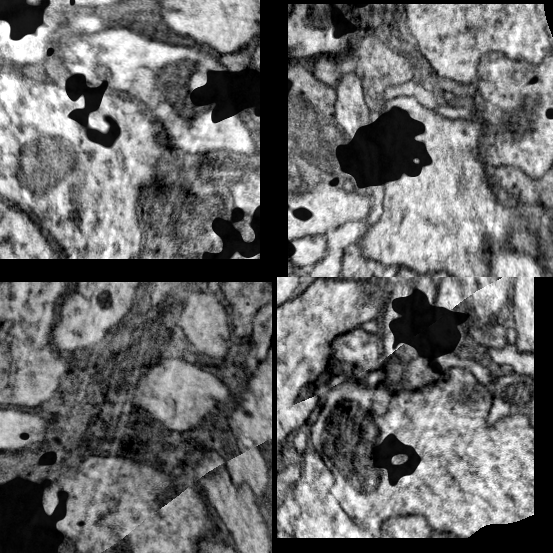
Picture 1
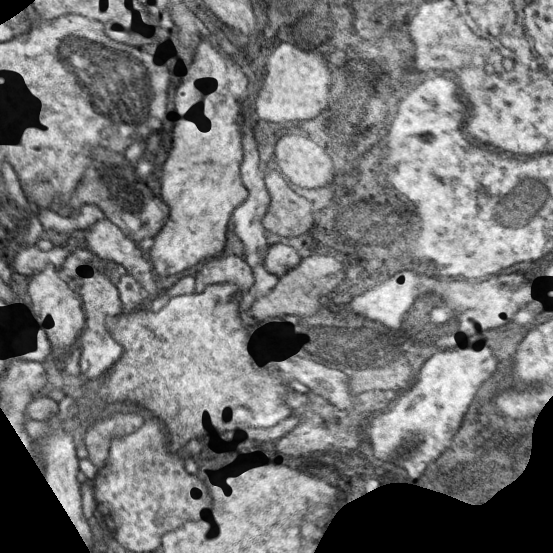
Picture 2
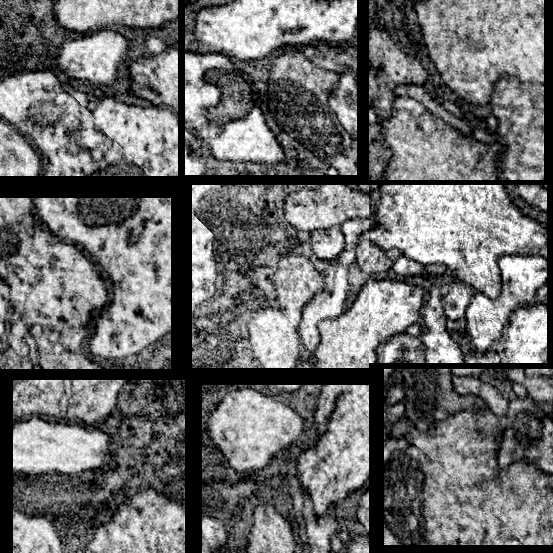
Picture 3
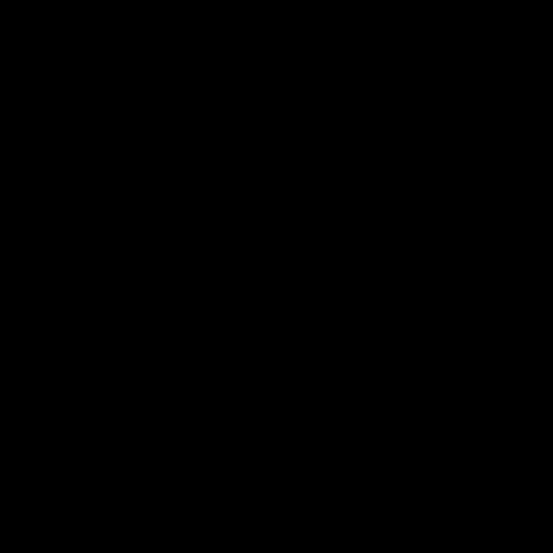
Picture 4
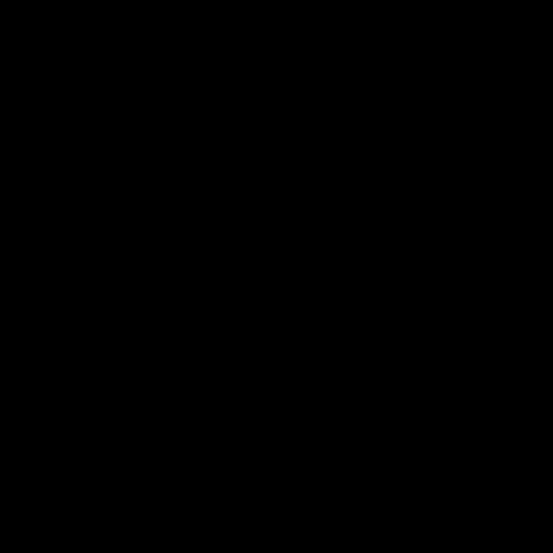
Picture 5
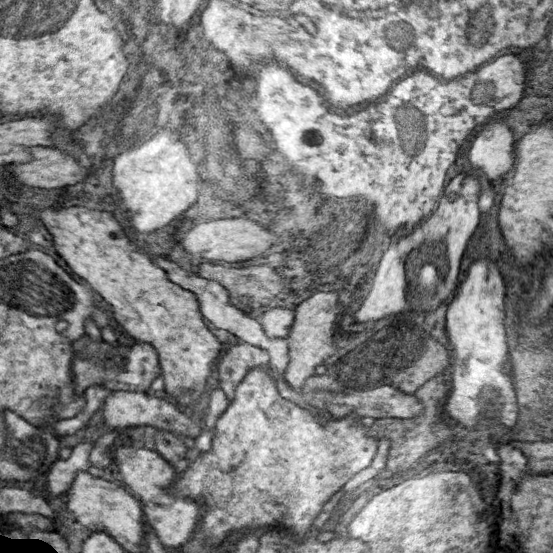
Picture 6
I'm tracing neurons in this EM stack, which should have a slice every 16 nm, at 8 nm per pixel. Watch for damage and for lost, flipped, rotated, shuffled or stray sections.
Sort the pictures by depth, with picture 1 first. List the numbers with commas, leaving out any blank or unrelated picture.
1, 6, 2, 3

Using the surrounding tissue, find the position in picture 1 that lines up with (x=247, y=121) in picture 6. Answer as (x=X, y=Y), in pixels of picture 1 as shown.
(x=107, y=346)

